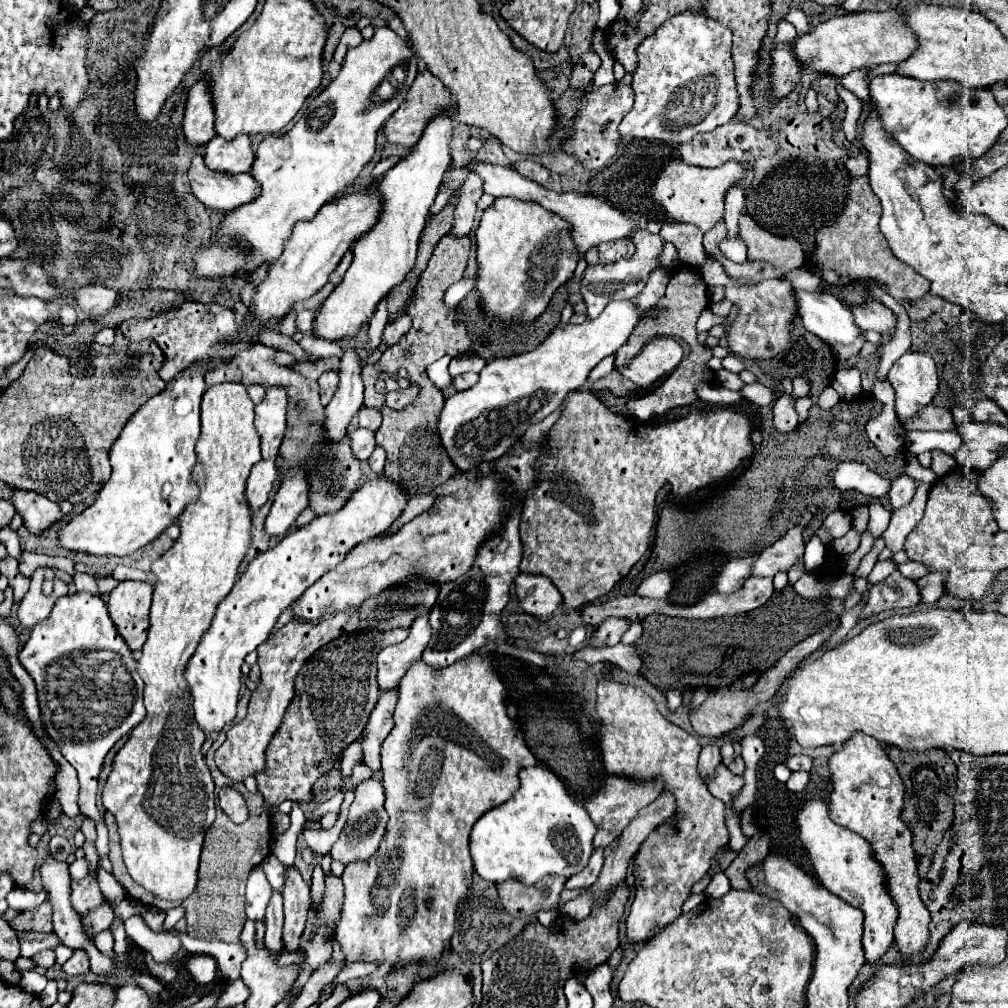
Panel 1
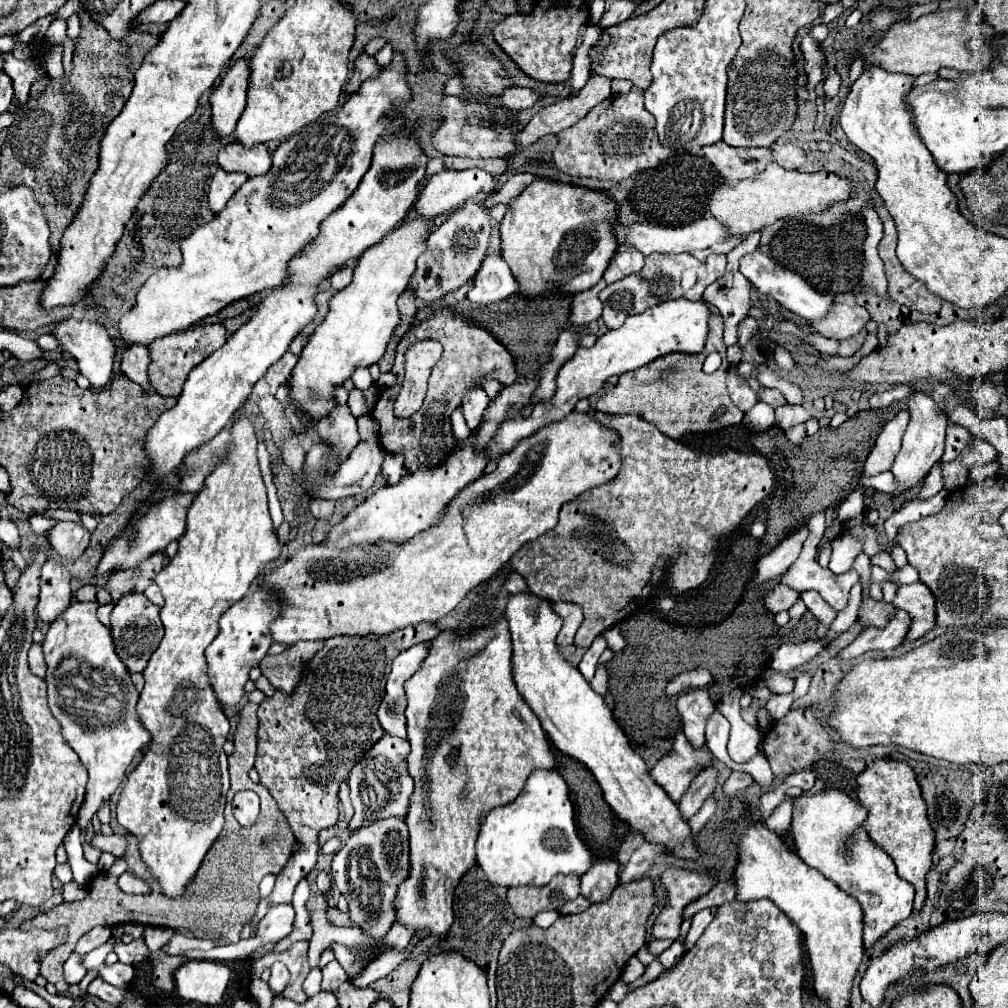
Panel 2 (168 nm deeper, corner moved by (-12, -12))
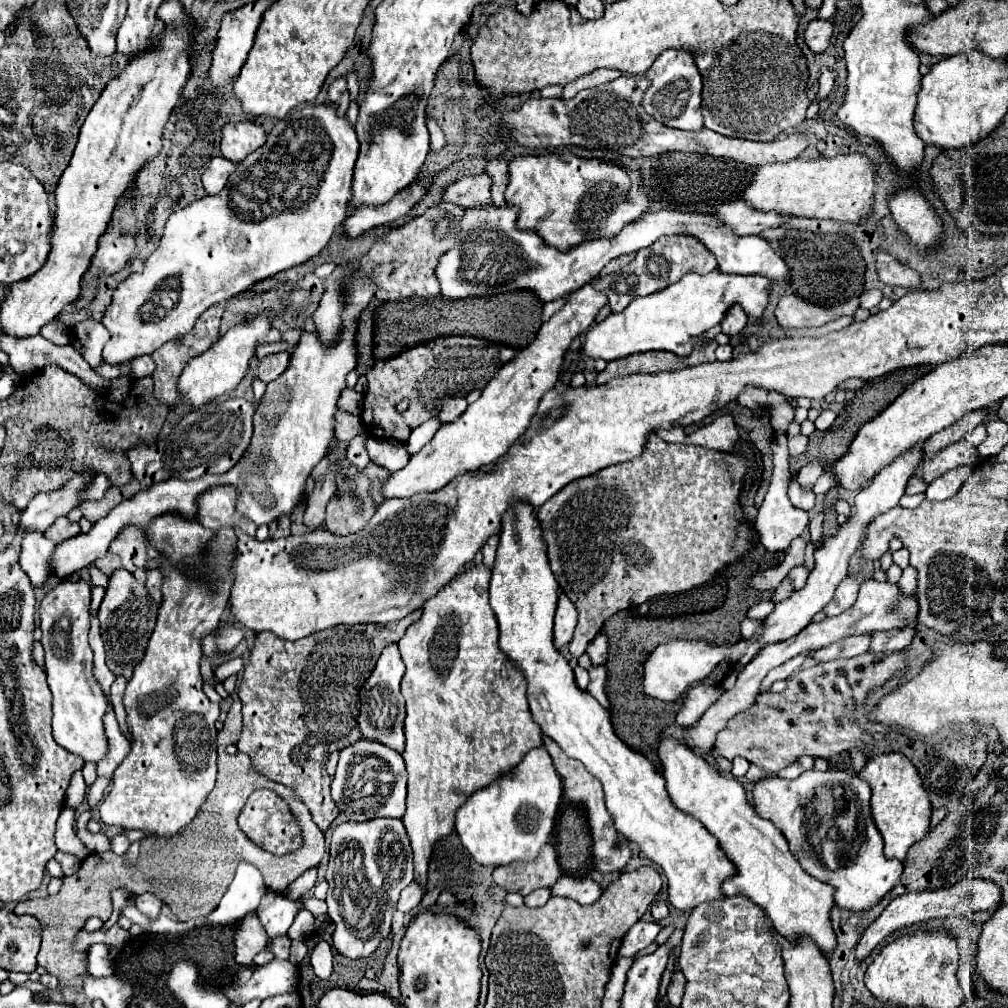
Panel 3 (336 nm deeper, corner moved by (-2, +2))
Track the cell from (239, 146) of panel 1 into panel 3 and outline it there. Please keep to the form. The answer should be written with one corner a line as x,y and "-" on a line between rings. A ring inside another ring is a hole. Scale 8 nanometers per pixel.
246,120
236,124
226,124
222,128
220,152
224,158
238,164
242,158
246,158
250,152
260,148
264,142
266,142
266,132
256,122

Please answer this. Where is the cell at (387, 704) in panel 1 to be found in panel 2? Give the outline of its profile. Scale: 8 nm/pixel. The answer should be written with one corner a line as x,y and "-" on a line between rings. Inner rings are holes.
382,736
370,752
350,770
350,800
354,806
354,816
350,820
350,828
358,830
362,826
370,826
376,820
384,818
406,818
410,796
414,792
414,780
408,774
406,758
410,754
408,740

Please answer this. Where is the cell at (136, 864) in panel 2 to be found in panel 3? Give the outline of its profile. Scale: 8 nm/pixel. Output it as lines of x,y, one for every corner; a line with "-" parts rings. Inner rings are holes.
236,698
228,710
228,718
224,722
224,728
218,732
216,744
218,744
218,780
208,796
210,800
202,804
196,820
184,828
176,838
172,840
154,840
152,836
146,836
140,840
140,858
138,864
128,868
124,866
122,856
116,856
112,852
104,854
90,854
76,874
64,878
64,886
58,894
46,896
46,898
30,898
24,902
18,902
14,912
26,912
36,918
40,918
46,924
42,948
38,954
38,964
48,970
48,974
56,976
58,980
70,980
80,974
86,974
86,968
82,964
84,954
72,952
72,940
76,932
84,926
84,922
90,916
98,916
100,920
108,920
112,914
112,900
110,894
114,890
126,890
132,896
140,896
144,892
150,892
158,896
162,903
170,910
174,920
186,922
196,916
208,916
214,912
226,894
238,862
246,860
260,868
264,883
267,888
275,892
284,892
304,870
318,866
318,862
324,856
324,834
314,824
306,806
296,797
293,790
281,784
270,782
262,778
258,772
254,772
248,758
228,756
226,746
234,744
240,738
242,732
242,702
-
258,788
267,788
275,791
288,804
291,812
296,817
300,830
302,830
302,844
294,852
274,856
262,848
258,848
250,838
240,832
238,828
238,814
242,812
242,804
250,798
252,792

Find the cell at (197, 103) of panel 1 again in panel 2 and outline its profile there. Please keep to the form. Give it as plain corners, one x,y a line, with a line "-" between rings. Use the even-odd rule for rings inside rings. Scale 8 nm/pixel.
250,56
236,60
210,98
212,126
220,136
230,136
234,132
236,122
240,120
240,116
244,112
248,78
250,78
248,60
250,60

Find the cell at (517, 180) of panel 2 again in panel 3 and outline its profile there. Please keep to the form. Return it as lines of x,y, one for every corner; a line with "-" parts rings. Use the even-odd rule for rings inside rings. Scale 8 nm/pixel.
480,174
474,178
462,178
454,184
450,184
444,192
444,202
452,202
464,208
470,208
474,204
488,204
490,202
490,188
492,188
492,176

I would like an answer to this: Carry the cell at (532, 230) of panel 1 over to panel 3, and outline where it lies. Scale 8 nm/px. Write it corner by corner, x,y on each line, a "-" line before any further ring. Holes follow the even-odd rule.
542,154
542,156
516,156
510,162
510,180
504,192
506,206
518,208
518,228
538,230
544,242
552,248
568,252
588,240
616,236
626,224
638,220
648,208
648,196
640,188
640,174
634,168
620,166
616,162
586,160
574,154

